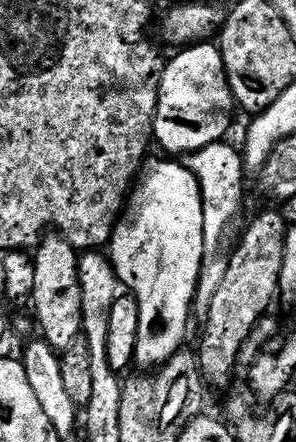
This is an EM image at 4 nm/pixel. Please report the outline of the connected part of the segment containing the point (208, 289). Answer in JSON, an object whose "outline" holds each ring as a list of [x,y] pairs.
{"outline":[[[228,142],[212,143],[193,154],[184,156],[183,162],[193,176],[199,181],[199,189],[203,197],[203,237],[205,238],[205,260],[201,263],[201,280],[197,283],[197,297],[194,300],[194,316],[204,319],[210,312],[211,297],[215,297],[215,289],[219,289],[219,281],[223,281],[223,273],[227,273],[229,255],[221,255],[221,246],[225,243],[225,234],[233,223],[233,218],[241,211],[241,194],[245,187],[241,184],[243,176],[243,155],[240,150],[228,147]]]}

